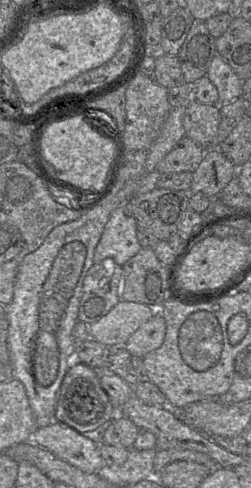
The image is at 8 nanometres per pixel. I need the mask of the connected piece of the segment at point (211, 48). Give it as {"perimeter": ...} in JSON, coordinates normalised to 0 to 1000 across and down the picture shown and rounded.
{"perimeter":[[[773,39],[749,72],[705,113],[729,168],[777,174],[817,158],[849,119],[865,113],[857,78],[837,70],[817,43]]]}

